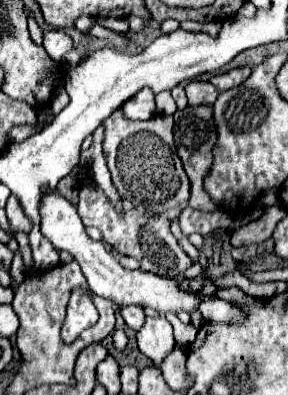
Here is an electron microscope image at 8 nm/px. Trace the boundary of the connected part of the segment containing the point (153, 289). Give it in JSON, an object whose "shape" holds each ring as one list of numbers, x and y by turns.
{"shape":[[46,191,44,199,42,199,42,207,40,207,40,215,42,215,42,235,46,239,52,241,52,245,60,251,68,251,82,267,82,273,88,279,88,287,100,295,106,297,110,301,114,301,116,305,142,305,142,307,152,307,158,313,166,315,166,313,194,313,198,311,202,299,198,291,192,289,182,289,180,283,176,279,170,277,160,277,154,273,146,273,146,271,130,271,124,269,118,259,108,253,108,249,100,243,100,241,92,241,86,231,84,231,84,223,76,211,76,207,66,201,62,195,58,195,56,191]]}

